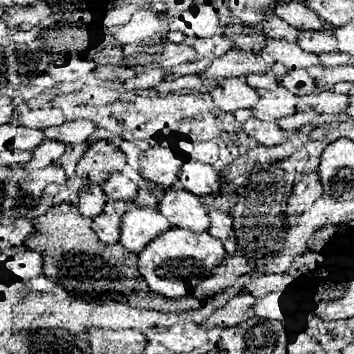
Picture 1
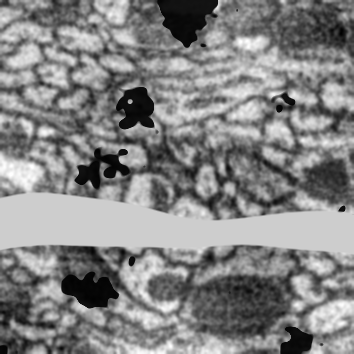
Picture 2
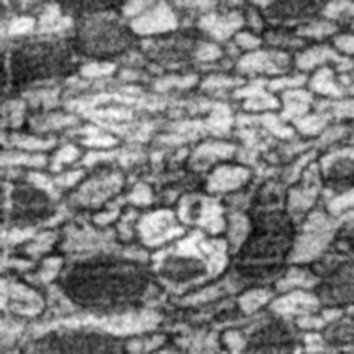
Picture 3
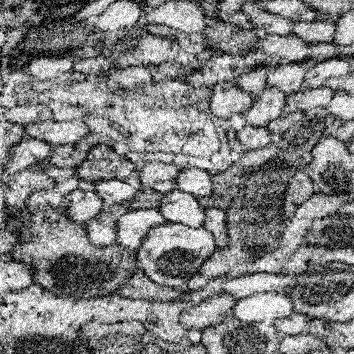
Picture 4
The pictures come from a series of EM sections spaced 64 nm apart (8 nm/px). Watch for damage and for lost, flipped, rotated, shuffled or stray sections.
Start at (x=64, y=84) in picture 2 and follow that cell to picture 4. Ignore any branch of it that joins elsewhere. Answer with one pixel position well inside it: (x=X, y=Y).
(x=268, y=106)

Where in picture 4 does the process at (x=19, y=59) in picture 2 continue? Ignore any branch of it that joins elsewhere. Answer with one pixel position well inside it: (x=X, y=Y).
(x=291, y=78)

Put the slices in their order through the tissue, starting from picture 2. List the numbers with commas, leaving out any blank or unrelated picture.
2, 3, 1, 4

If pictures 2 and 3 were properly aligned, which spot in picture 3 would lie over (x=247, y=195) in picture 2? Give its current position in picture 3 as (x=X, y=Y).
(x=111, y=207)

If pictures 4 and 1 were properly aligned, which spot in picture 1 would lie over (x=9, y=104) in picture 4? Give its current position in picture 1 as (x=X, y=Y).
(x=20, y=109)

